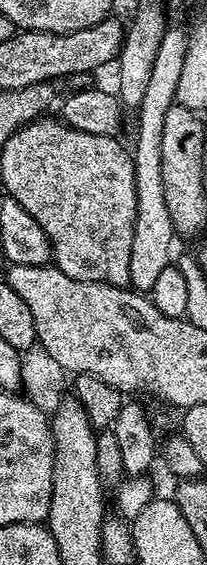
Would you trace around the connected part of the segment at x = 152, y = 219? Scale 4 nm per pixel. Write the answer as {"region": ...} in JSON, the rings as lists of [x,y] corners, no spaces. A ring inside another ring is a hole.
{"region":[[[170,27],[163,34],[162,42],[153,52],[155,64],[151,71],[151,80],[144,91],[137,116],[137,149],[132,149],[133,169],[135,170],[135,188],[137,190],[137,217],[135,234],[131,242],[131,270],[129,284],[142,294],[152,293],[159,274],[171,266],[174,259],[173,223],[171,210],[167,210],[167,194],[163,194],[163,118],[171,110],[177,99],[179,78],[183,74],[185,55],[189,49],[186,29]]]}

